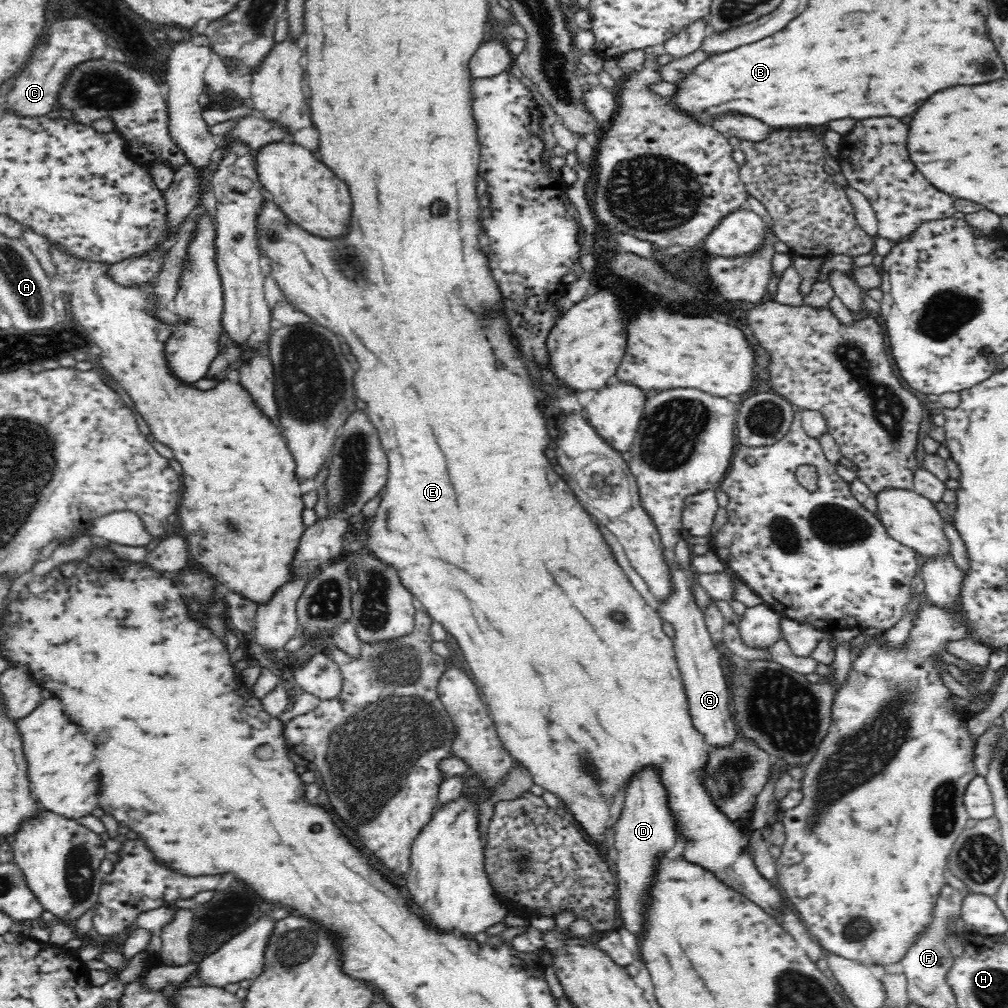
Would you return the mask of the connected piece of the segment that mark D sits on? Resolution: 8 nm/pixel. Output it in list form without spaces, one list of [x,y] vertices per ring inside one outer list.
[[[656,766],[640,768],[628,780],[626,806],[612,828],[612,840],[614,840],[612,848],[616,852],[616,868],[613,871],[617,878],[620,917],[626,930],[630,930],[634,934],[636,942],[641,929],[642,894],[652,876],[652,866],[656,860],[654,854],[670,850],[676,844],[676,840],[680,840],[668,798],[670,796],[662,782],[660,770]]]

